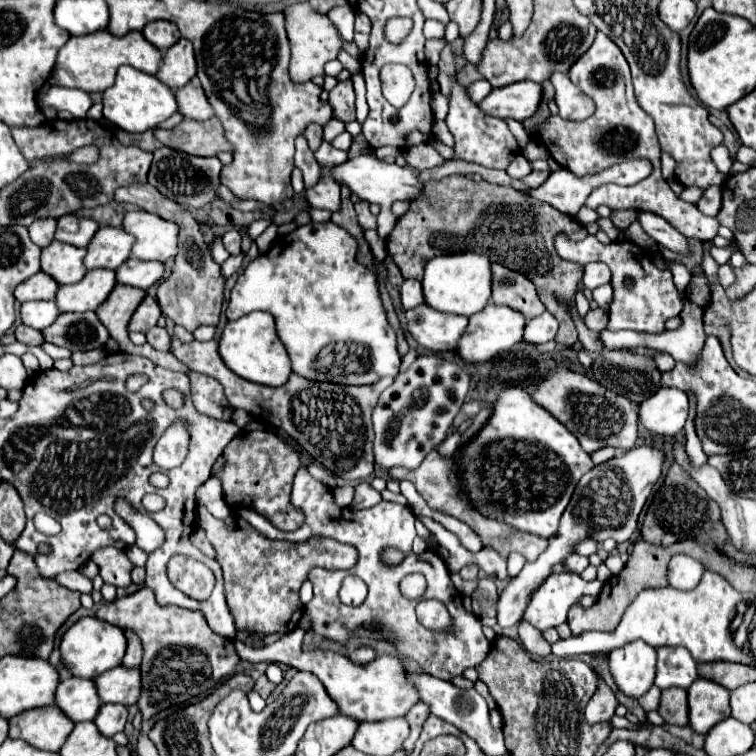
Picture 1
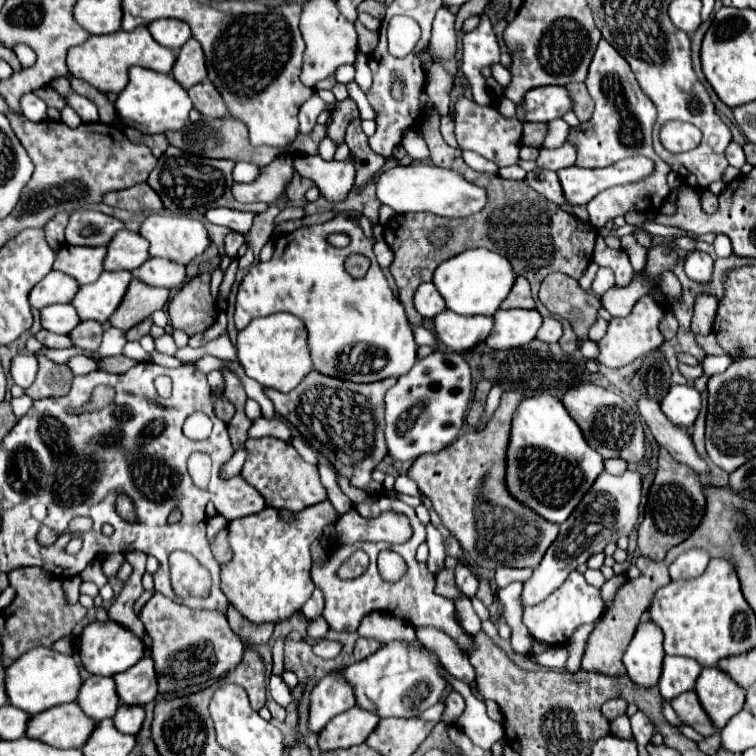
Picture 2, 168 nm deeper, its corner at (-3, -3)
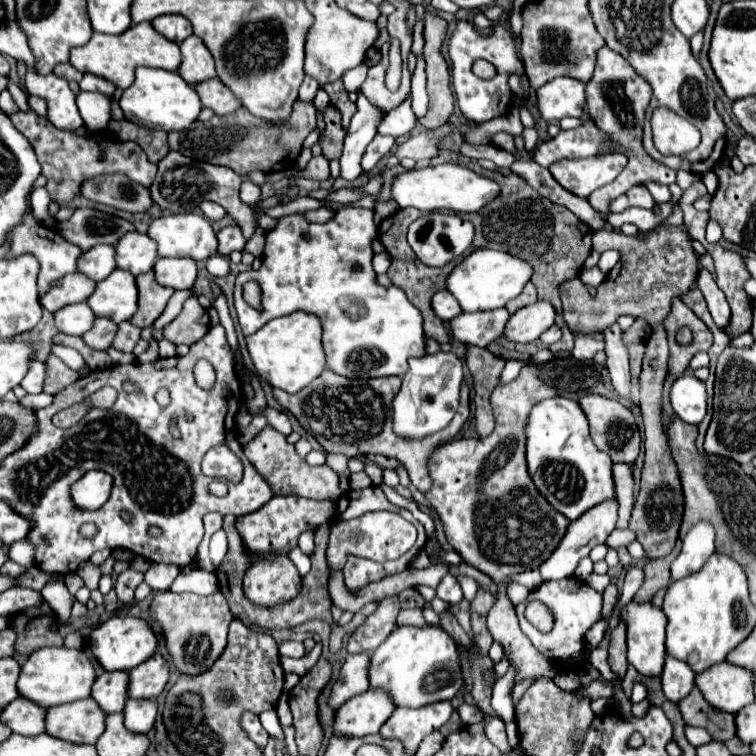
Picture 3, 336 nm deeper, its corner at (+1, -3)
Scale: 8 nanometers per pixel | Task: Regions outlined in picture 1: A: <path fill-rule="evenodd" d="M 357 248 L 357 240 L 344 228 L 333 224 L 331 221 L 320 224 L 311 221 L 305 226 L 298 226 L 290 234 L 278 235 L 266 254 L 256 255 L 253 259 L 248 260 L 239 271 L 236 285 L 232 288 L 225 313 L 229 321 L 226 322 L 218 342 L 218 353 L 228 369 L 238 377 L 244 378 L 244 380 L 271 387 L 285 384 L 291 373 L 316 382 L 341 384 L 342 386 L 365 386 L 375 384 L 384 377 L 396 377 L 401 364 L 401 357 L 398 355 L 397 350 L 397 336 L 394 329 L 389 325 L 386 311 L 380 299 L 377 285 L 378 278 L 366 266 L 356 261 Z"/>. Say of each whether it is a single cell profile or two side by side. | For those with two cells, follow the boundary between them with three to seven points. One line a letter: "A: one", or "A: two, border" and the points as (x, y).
A: two, border (229, 321), (249, 311), (266, 311), (274, 319), (276, 335), (285, 348), (292, 372)

